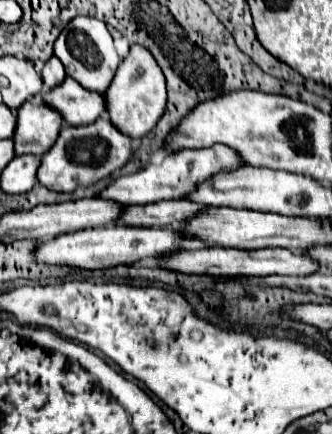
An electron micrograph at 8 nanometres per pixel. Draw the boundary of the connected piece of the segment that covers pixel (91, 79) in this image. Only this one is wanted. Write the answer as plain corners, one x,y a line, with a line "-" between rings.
75,17
69,21
69,25
61,31
61,35
55,41
55,55
61,59
61,63
65,65
65,71
69,77
73,77
75,81
79,81
85,89
91,91
107,91
115,71
121,63
113,37
107,31
107,25
95,17

